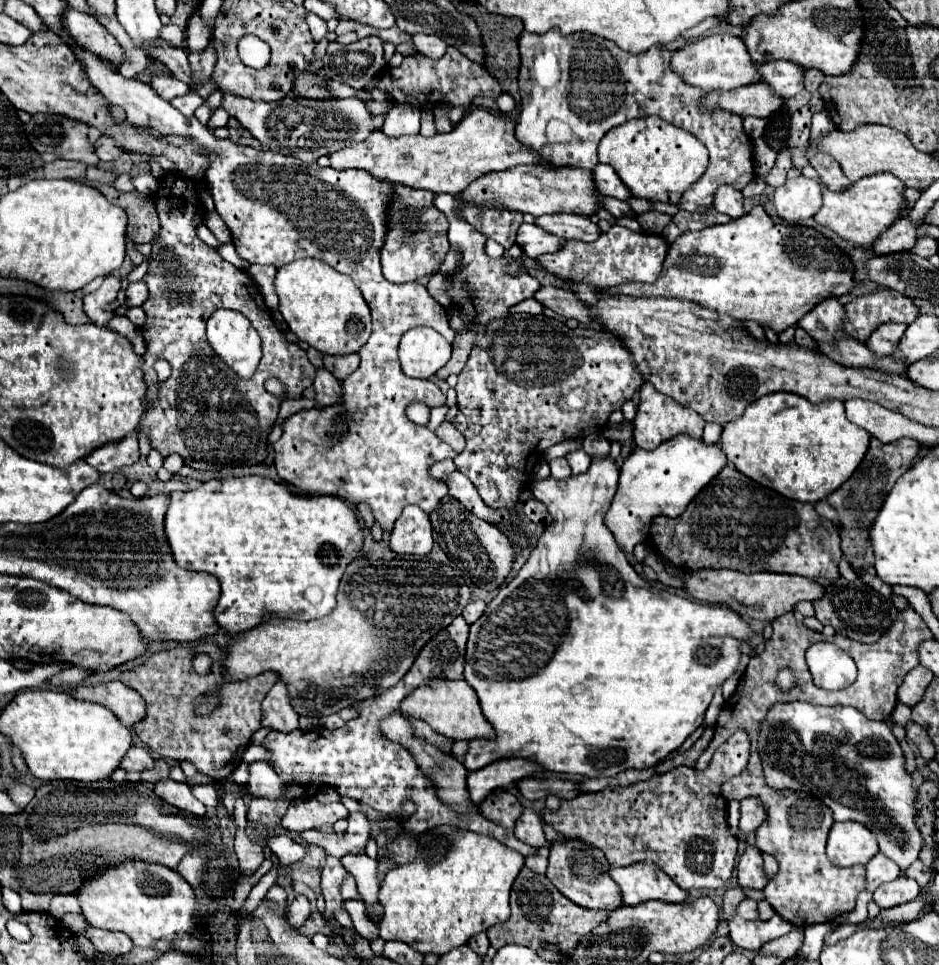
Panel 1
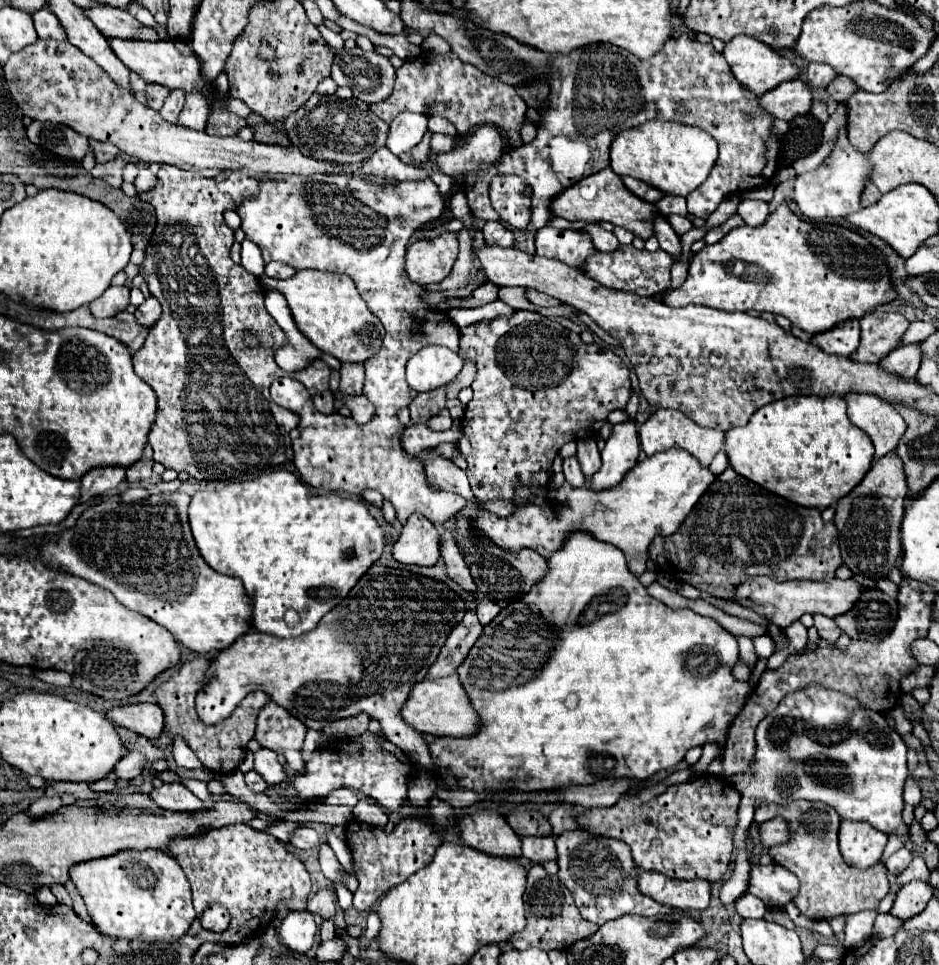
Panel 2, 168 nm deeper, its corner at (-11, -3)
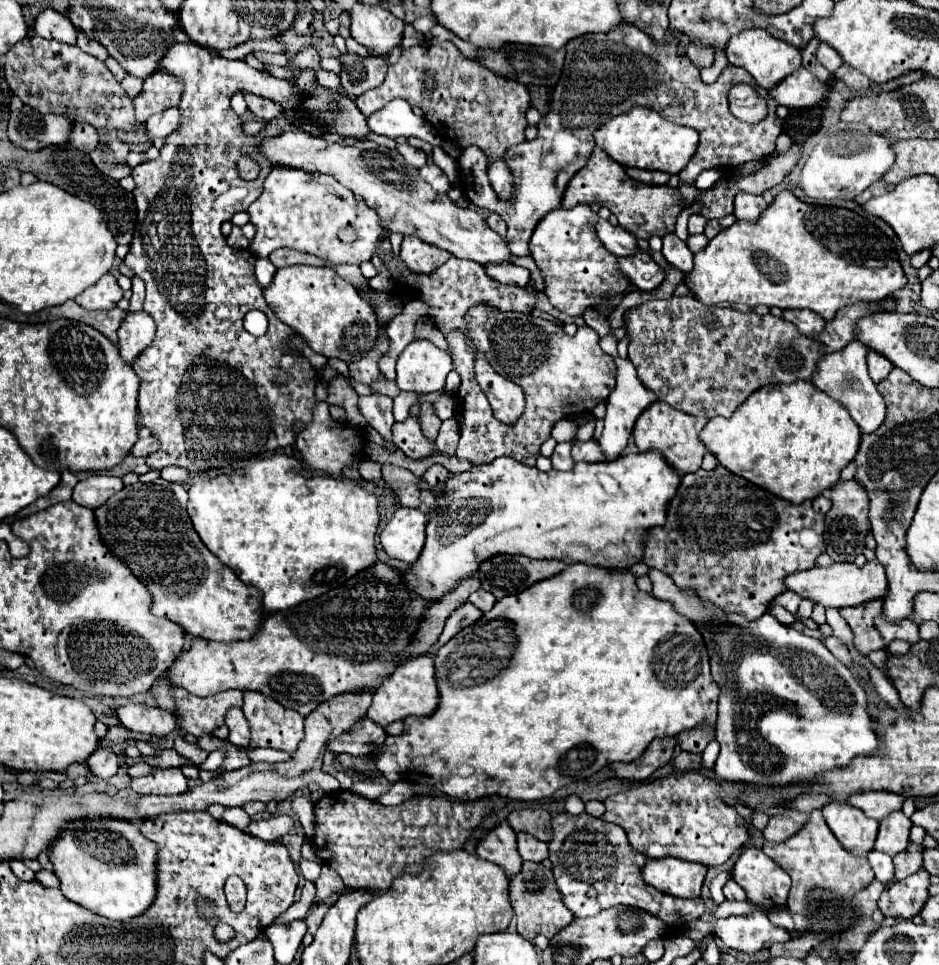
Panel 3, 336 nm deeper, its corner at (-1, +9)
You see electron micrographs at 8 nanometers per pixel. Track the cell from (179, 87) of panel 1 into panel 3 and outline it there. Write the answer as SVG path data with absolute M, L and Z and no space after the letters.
M126 75L120 85L122 85L122 89L126 91L126 95L128 95L130 99L134 99L134 97L140 93L140 89L142 89L142 79L136 79L136 77L132 77L132 75Z

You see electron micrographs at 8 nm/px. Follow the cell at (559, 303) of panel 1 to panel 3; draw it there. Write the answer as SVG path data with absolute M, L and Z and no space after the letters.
M498 263L498 265L486 265L486 275L498 283L506 283L506 285L520 285L524 287L530 281L530 271L524 267L518 267L514 263Z

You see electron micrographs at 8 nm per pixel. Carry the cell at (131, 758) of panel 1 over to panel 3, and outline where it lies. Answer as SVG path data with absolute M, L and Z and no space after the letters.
M98 747L98 749L86 759L86 765L88 765L88 769L90 769L92 775L96 775L98 779L108 781L112 775L116 775L116 771L118 771L118 767L120 767L120 759L118 759L116 753Z

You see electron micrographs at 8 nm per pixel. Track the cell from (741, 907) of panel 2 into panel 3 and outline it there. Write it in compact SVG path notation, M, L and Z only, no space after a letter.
M728 879L728 883L724 885L724 897L728 901L746 901L744 889L736 881L732 881L732 879Z

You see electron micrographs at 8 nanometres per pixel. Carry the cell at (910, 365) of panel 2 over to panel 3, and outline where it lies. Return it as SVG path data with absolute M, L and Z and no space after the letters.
M870 351L866 355L866 363L868 363L868 373L872 377L874 383L880 383L884 377L888 377L888 373L892 371L890 361L886 361L882 355L878 355L876 351Z

